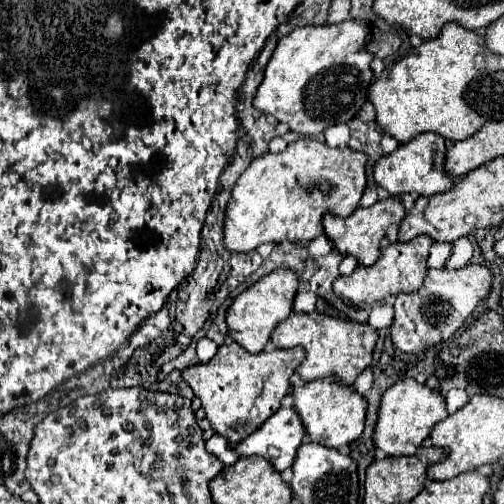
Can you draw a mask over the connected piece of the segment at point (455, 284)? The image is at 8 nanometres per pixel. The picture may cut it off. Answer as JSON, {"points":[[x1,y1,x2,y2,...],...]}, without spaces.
{"points":[[466,265,462,269,428,269,426,279,416,293,400,293,396,299,396,315,390,327,394,347,404,353,418,353,450,339,472,315,476,305,488,297,490,289,492,269,486,265]]}

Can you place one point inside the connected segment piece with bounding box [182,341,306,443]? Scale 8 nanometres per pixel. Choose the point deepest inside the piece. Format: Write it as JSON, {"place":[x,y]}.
{"place":[239,391]}

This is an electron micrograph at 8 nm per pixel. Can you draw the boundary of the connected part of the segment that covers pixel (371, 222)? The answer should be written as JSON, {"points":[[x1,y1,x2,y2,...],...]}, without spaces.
{"points":[[392,195,388,199,374,203,372,207,358,207,348,217,338,217,334,213,326,213,322,223,324,223,324,231,326,231,328,239,334,241,336,251,340,251,342,255,358,257,360,265,372,265,380,257,380,241,386,237,386,229,392,223,400,223,404,219,404,215,406,215,406,209,404,209,402,201]]}

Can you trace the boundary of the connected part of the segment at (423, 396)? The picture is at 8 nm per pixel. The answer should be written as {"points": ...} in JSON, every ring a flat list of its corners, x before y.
{"points":[[402,379,382,395,378,423,374,431,374,445,382,449,386,455,410,457,418,451,422,441,430,435,432,427,446,417,448,417,446,401,440,395,440,391,426,387,418,383,416,379]]}

